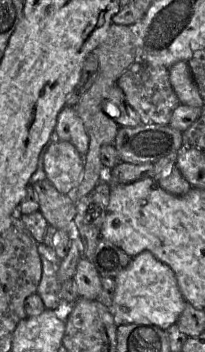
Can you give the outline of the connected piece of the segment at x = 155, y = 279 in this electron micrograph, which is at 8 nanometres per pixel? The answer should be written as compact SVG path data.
M144 250L114 278L116 287L110 311L118 324L152 324L164 331L176 324L186 303L173 270Z

